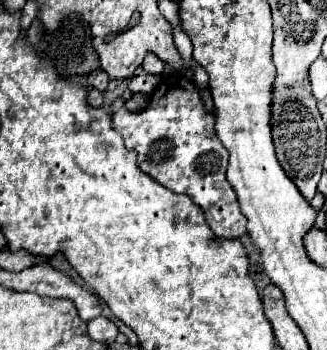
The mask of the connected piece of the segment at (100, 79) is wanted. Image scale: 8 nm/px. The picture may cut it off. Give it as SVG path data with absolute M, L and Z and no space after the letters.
M93 70L93 72L87 76L87 80L89 80L89 86L93 86L93 88L97 88L97 90L105 90L107 84L109 84L109 78L107 78L107 74L105 74L103 70Z

